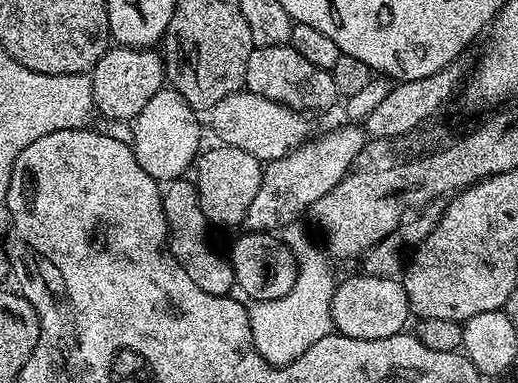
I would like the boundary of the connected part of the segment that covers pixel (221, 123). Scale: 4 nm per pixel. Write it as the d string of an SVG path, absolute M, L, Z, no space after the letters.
M245 90L228 94L228 98L216 102L216 106L208 109L208 116L210 128L219 136L222 144L248 150L263 162L276 162L284 158L284 154L296 150L312 136L310 124L306 121L309 119L298 109L272 102L268 98L260 98L260 94Z

